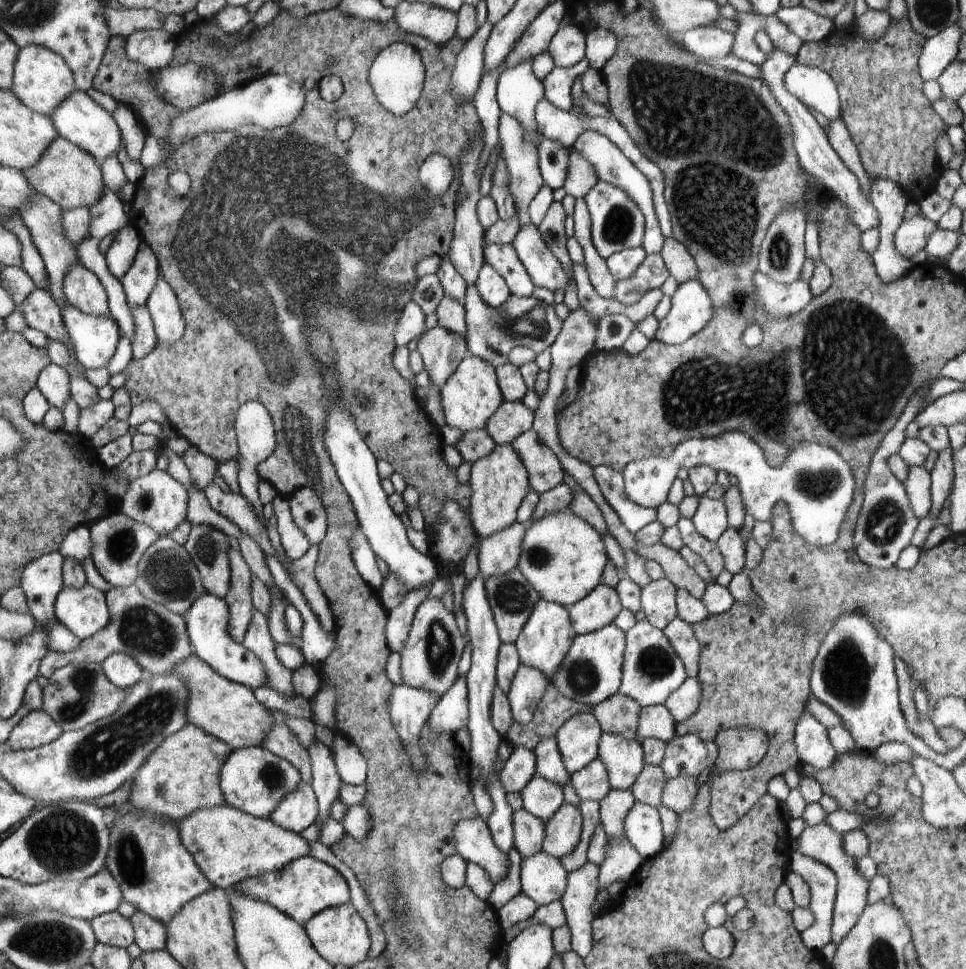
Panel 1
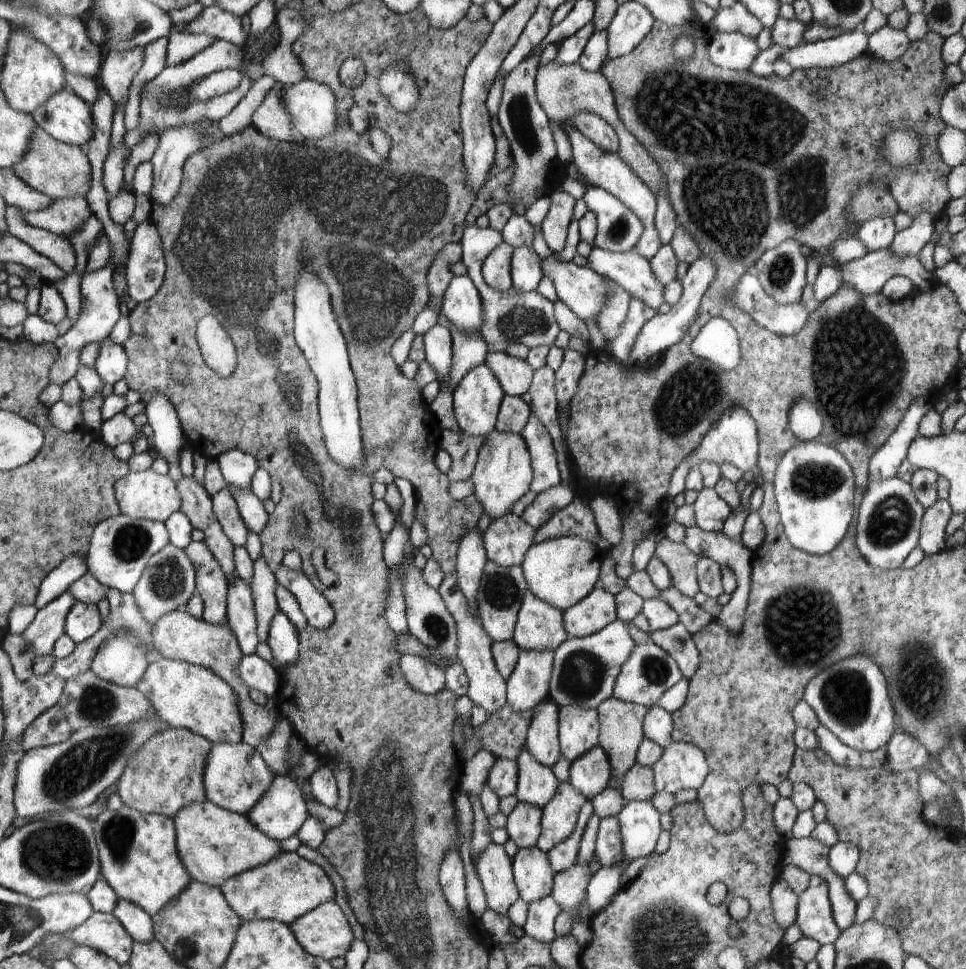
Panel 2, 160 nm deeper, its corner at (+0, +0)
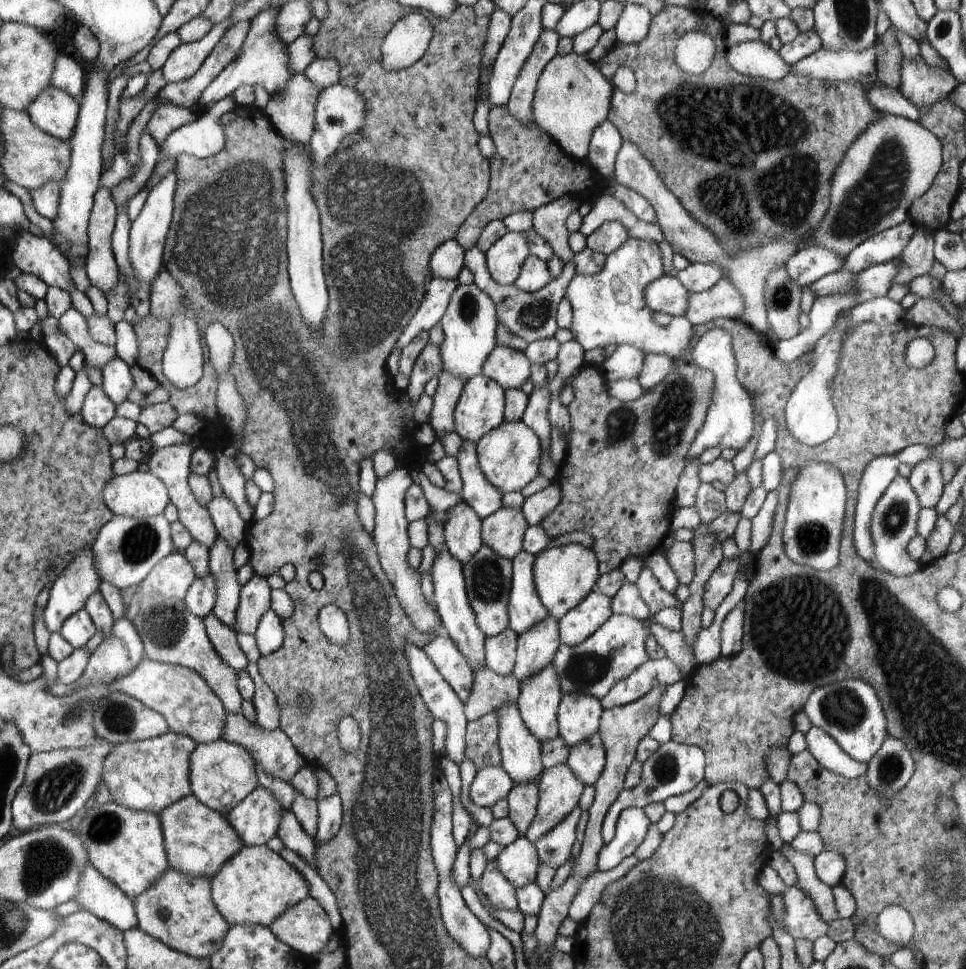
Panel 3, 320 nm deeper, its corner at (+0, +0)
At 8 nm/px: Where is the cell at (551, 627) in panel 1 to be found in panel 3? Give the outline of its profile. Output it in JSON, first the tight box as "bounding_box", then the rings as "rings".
{"bounding_box":[507,549,550,635],"rings":[[[522,549],[517,557],[512,561],[511,587],[508,597],[507,613],[509,628],[517,635],[529,631],[536,622],[543,621],[546,617],[550,617],[547,608],[541,603],[540,597],[536,592],[534,584],[533,566],[536,556]]]}

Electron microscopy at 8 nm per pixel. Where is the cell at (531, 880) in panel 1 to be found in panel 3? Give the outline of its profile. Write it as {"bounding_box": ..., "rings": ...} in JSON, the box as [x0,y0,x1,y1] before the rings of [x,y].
{"bounding_box":[495,835,539,888],"rings":[[[522,835],[503,848],[495,863],[514,888],[535,882],[539,858],[535,846]]]}

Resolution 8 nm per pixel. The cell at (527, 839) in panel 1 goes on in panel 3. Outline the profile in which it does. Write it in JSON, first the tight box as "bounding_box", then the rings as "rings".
{"bounding_box":[506,782,539,836],"rings":[[[537,782],[514,783],[506,800],[509,808],[509,819],[517,828],[519,834],[523,836],[537,813],[539,801]]]}

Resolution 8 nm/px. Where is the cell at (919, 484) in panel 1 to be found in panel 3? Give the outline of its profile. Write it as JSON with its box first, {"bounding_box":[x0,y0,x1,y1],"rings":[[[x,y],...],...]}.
{"bounding_box":[907,457,944,509],"rings":[[[930,457],[920,461],[912,467],[907,479],[919,498],[921,508],[934,509],[944,485],[939,460]]]}

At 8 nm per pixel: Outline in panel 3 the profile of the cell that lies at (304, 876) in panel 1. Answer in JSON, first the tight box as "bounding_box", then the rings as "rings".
{"bounding_box":[210,845,309,926],"rings":[[[244,845],[210,878],[210,888],[216,908],[231,925],[268,926],[289,906],[309,896],[299,871],[266,845]]]}

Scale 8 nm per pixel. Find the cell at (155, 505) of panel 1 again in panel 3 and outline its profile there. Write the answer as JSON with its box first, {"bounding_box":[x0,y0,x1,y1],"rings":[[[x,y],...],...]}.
{"bounding_box":[102,469,171,517],"rings":[[[139,469],[125,475],[114,475],[102,489],[103,501],[115,514],[125,517],[149,517],[159,515],[171,502],[166,485],[150,471]]]}

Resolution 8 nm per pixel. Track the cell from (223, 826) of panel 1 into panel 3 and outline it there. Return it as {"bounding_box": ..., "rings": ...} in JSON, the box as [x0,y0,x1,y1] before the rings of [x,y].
{"bounding_box":[157,794,244,878],"rings":[[[193,794],[163,808],[157,817],[160,819],[169,866],[191,877],[212,878],[224,862],[244,846],[225,816],[202,804]]]}

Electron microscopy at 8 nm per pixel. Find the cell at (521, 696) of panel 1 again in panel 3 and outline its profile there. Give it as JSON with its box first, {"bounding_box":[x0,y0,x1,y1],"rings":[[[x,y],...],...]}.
{"bounding_box":[513,617,560,682],"rings":[[[546,617],[529,631],[517,635],[517,659],[513,674],[519,682],[552,662],[560,644],[557,620]]]}

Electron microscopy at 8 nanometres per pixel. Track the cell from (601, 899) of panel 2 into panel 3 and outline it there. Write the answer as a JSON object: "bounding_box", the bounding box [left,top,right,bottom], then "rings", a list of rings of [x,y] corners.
{"bounding_box":[597,807,650,870],"rings":[[[640,807],[624,809],[615,824],[614,838],[598,851],[597,870],[610,870],[633,854],[650,825],[646,813]]]}

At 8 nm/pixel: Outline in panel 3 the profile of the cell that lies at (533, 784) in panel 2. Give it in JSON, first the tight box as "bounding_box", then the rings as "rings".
{"bounding_box":[495,703,544,784],"rings":[[[504,703],[495,710],[495,713],[499,721],[497,742],[501,750],[501,767],[515,783],[524,784],[536,781],[538,784],[539,776],[544,770],[541,761],[540,742],[524,724],[517,703]]]}

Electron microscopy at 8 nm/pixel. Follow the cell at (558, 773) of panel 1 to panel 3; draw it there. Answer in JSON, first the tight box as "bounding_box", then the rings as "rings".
{"bounding_box":[517,662,562,743],"rings":[[[552,662],[520,681],[517,707],[524,724],[540,743],[559,735],[557,710],[562,694]]]}

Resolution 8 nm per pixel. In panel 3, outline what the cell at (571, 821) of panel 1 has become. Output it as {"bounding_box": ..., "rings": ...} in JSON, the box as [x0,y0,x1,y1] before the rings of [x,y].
{"bounding_box":[523,763,585,844],"rings":[[[567,763],[544,769],[539,776],[537,813],[523,834],[532,844],[568,816],[579,804],[585,784]]]}

